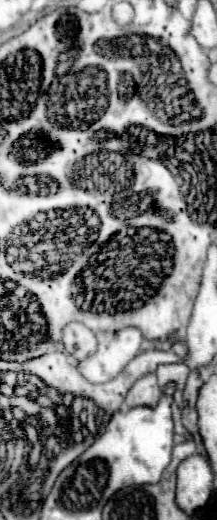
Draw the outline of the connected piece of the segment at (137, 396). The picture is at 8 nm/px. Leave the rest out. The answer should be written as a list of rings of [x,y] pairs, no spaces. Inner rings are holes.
[[[150,372],[142,378],[138,378],[134,382],[134,386],[128,390],[126,394],[126,406],[132,408],[132,406],[140,406],[140,404],[148,404],[148,406],[154,406],[156,400],[160,396],[160,386],[156,382],[156,376]]]

